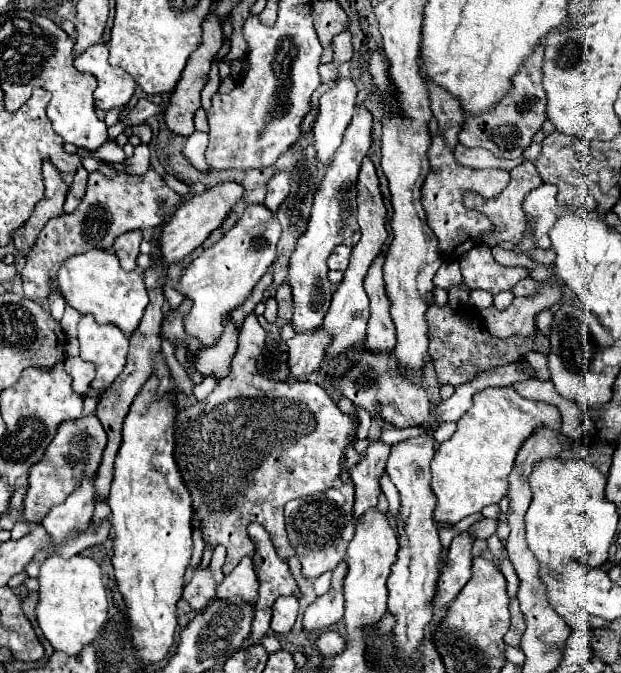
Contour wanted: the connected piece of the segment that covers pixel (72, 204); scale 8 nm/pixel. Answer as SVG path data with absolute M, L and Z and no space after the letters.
M79 167L75 171L75 179L73 185L67 191L67 199L65 199L65 211L75 211L75 207L81 203L83 195L85 195L85 187L87 187L87 171L83 167Z

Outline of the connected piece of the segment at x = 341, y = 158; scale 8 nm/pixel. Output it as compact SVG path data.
M357 107L353 121L343 135L343 143L337 149L327 173L323 175L319 189L313 195L313 207L307 219L307 229L297 239L293 255L289 259L287 283L293 293L293 327L297 333L313 331L323 325L323 317L331 303L331 281L327 279L327 273L329 273L327 259L337 245L347 243L351 235L359 231L357 215L355 215L357 213L355 185L357 185L361 161L371 147L371 123L373 123L371 113L365 107Z

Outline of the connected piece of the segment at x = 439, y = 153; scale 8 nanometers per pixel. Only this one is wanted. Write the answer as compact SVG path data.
M429 77L425 79L429 87L429 99L431 99L431 111L439 121L439 129L431 135L431 145L427 149L429 159L429 173L425 177L425 185L421 187L421 203L427 213L427 223L433 235L437 237L439 251L441 253L467 253L473 249L475 243L481 241L483 233L489 231L493 225L483 215L477 215L477 211L469 211L461 203L461 193L473 191L483 198L496 197L503 187L509 183L509 173L501 169L471 169L465 165L459 165L451 155L455 151L455 145L459 143L457 135L463 125L463 111L457 97L453 97L443 87L437 87Z

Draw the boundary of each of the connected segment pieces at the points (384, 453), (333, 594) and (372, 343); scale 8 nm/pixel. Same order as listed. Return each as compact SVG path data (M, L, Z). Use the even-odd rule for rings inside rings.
M379 419L371 421L371 429L369 429L369 449L363 455L361 463L357 467L351 469L351 479L355 485L355 505L353 505L353 517L359 523L359 519L377 505L379 493L381 493L381 485L379 479L385 473L385 463L389 457L391 447L381 443L377 437L383 429L383 423Z
M341 561L333 569L329 593L317 597L303 613L305 631L319 631L333 627L341 621L343 615L343 579L347 575L347 561Z
M379 253L377 259L371 263L369 273L365 277L365 291L369 295L369 323L367 323L367 339L365 339L365 347L375 349L375 351L383 351L383 349L393 349L395 347L395 325L393 319L389 315L389 297L385 291L385 283L383 283L383 275L381 275L381 267L385 263L385 255Z

